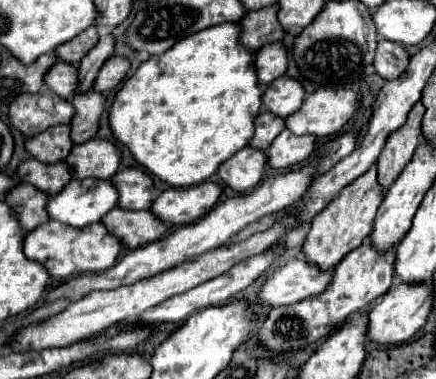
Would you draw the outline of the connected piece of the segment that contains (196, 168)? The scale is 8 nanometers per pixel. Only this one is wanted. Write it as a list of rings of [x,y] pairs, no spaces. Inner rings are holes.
[[[222,23],[180,39],[170,51],[144,61],[116,93],[108,115],[112,135],[162,183],[190,187],[206,181],[226,159],[246,147],[254,135],[252,121],[260,111],[262,91],[254,77],[254,53],[238,43],[238,33],[238,23]]]

